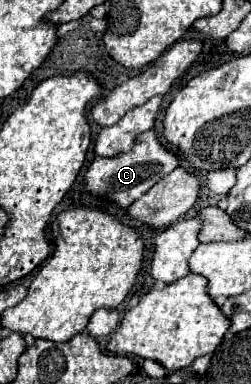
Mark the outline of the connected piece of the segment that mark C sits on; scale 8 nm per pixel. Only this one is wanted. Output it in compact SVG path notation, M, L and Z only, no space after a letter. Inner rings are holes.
M151 129L137 137L135 147L129 153L121 153L109 159L95 157L95 161L89 165L85 173L85 189L121 207L129 207L135 199L145 195L159 179L169 175L177 165L179 165L179 155L173 149L167 149L159 141L157 133Z

